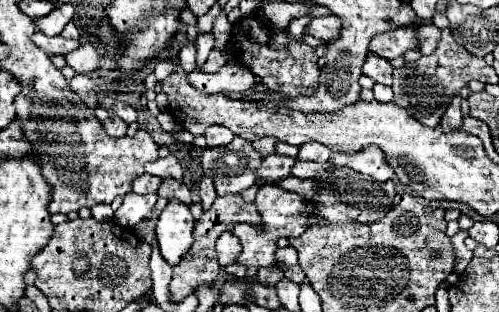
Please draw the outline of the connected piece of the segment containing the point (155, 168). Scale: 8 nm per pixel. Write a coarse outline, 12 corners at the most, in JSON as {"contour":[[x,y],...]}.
{"contour":[[174,155],[146,163],[146,173],[160,179],[182,179],[182,165]]}

